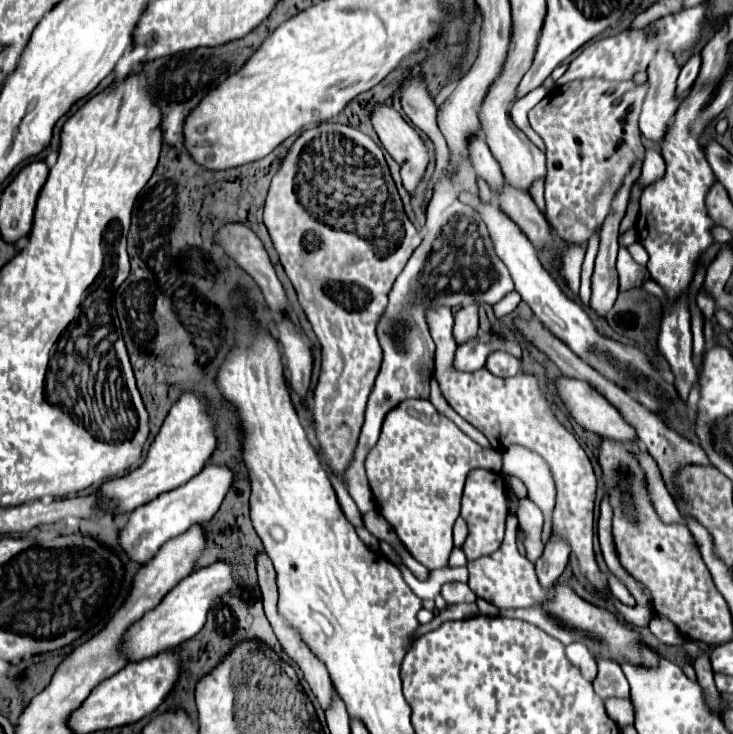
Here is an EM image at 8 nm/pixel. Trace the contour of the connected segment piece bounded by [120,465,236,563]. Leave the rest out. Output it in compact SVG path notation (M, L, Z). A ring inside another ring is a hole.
M206 465L196 477L192 477L188 483L166 491L152 499L150 503L138 507L130 521L124 525L120 533L120 545L122 549L138 563L146 563L156 555L156 551L172 539L172 535L184 533L192 523L200 523L200 519L212 519L214 513L220 509L226 493L236 481L236 473L228 465Z

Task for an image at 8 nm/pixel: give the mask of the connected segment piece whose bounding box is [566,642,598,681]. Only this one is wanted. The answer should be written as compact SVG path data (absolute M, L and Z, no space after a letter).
M574 642L566 647L567 658L570 659L572 665L576 665L580 669L580 673L592 681L596 677L596 662L594 657L585 644Z

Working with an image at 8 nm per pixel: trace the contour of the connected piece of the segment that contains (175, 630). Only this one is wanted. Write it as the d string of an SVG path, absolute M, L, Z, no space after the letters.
M216 561L208 567L202 567L188 575L188 579L182 579L180 585L176 585L156 609L148 611L132 631L128 631L128 651L132 651L132 661L140 661L144 657L152 657L160 651L168 651L172 647L178 647L188 637L194 637L206 623L206 615L214 607L216 601L224 599L232 593L232 589L238 585L238 573L230 561Z

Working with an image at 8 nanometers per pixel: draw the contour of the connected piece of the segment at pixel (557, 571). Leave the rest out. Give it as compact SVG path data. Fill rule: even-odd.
M552 535L550 543L546 545L546 551L536 561L536 577L544 589L554 587L554 583L558 581L558 577L566 569L568 557L570 557L568 547L564 547L564 543L560 543L560 539L556 539Z

